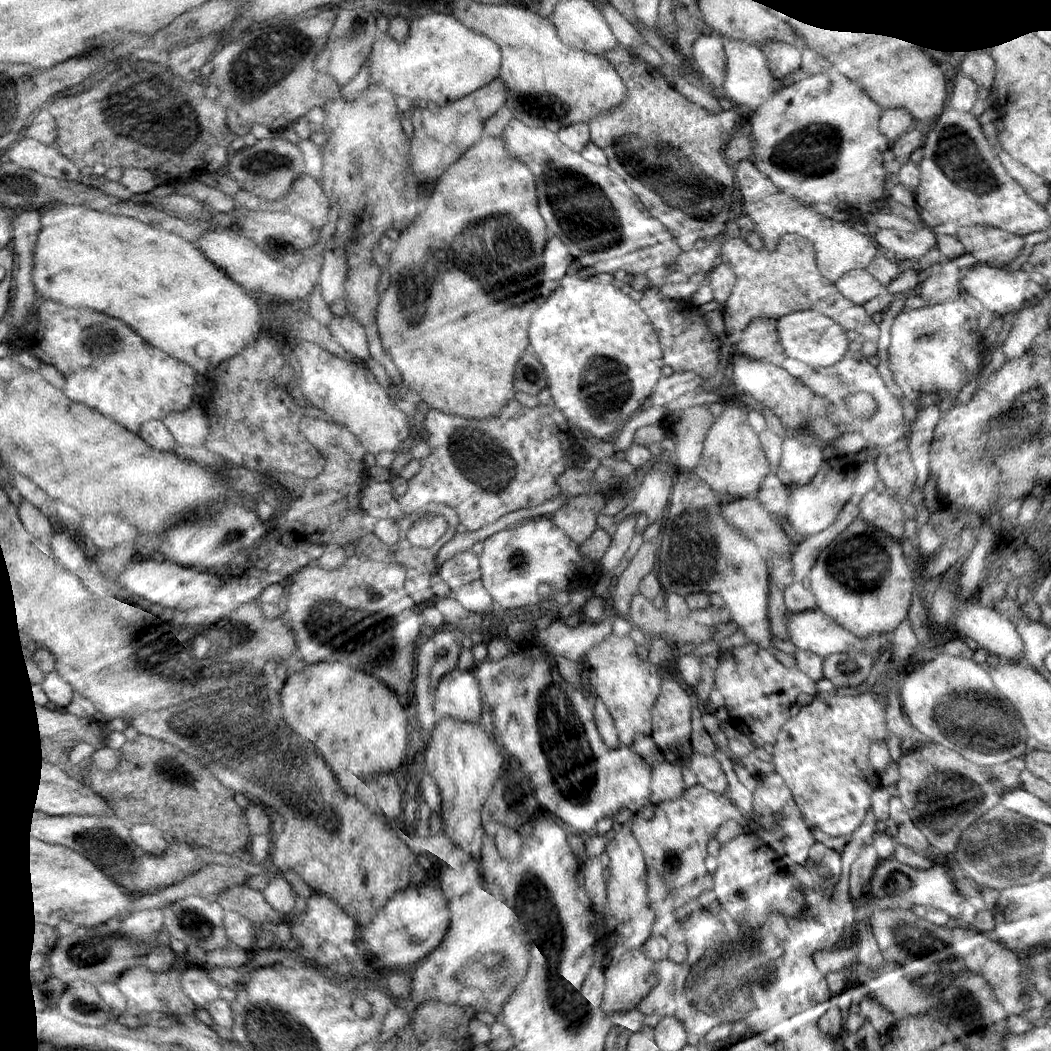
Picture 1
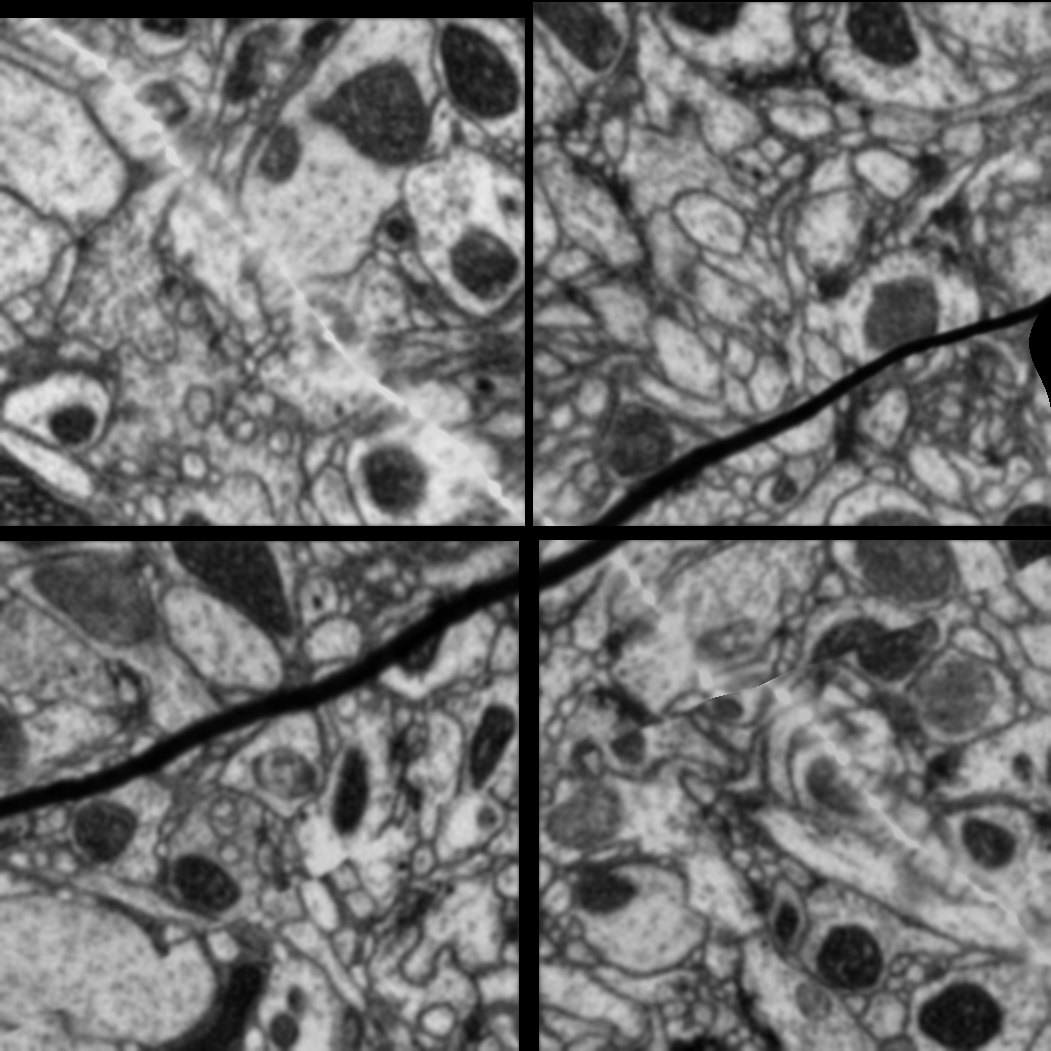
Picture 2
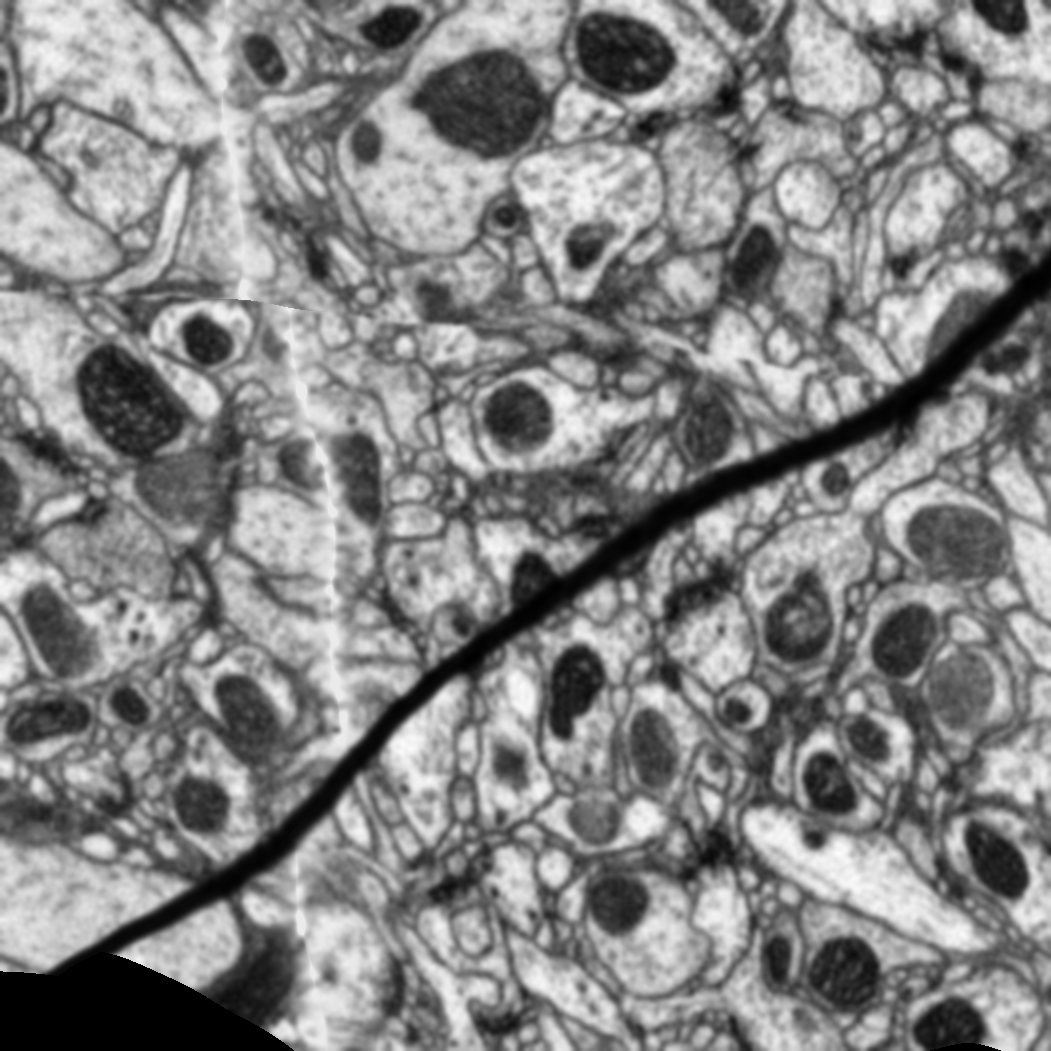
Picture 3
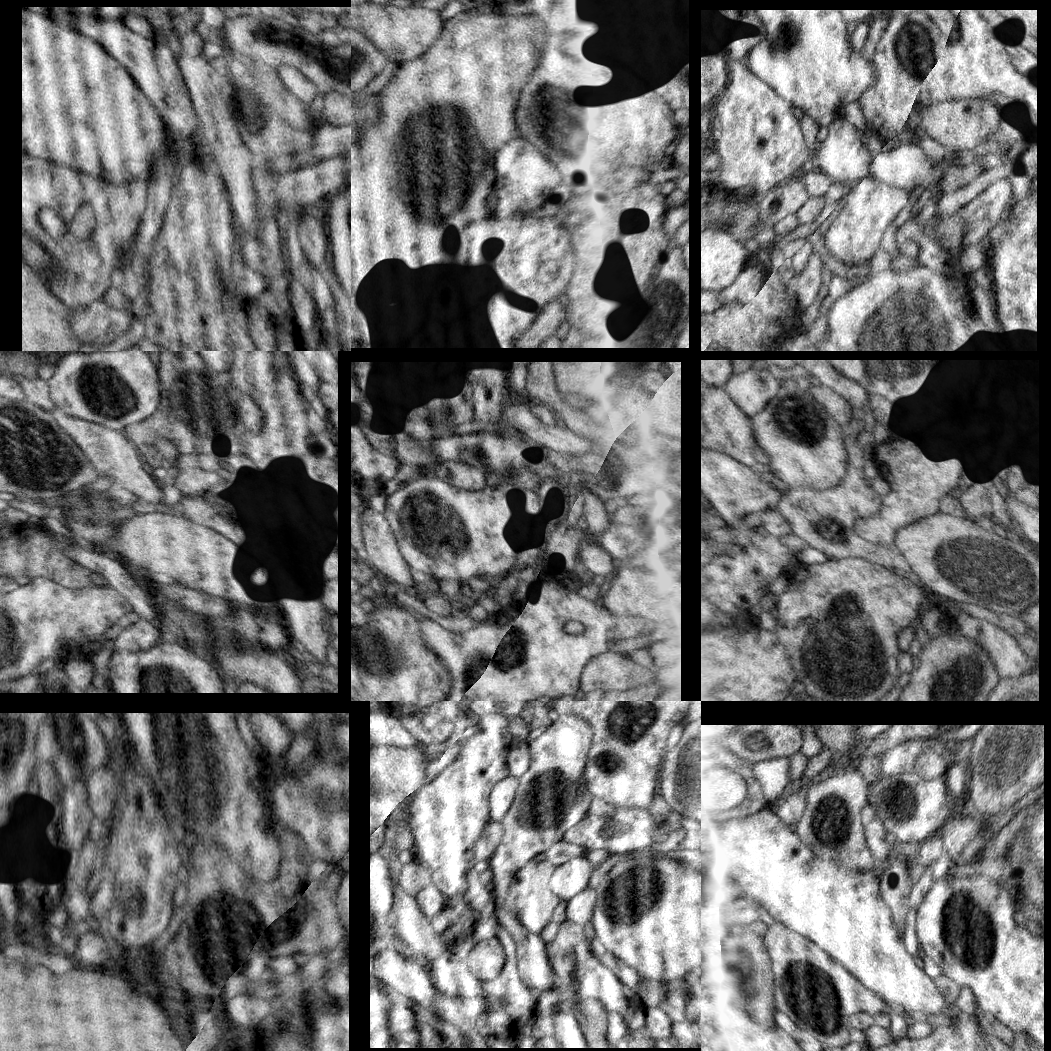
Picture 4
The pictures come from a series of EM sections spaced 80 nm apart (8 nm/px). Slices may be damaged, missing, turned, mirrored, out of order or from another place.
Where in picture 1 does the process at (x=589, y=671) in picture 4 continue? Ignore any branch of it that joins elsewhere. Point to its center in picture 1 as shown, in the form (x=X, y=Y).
(x=668, y=781)

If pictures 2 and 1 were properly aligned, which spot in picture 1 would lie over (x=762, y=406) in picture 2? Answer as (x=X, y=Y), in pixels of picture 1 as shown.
(x=810, y=524)

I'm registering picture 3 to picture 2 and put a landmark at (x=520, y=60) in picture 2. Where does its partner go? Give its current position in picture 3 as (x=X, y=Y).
(x=675, y=28)

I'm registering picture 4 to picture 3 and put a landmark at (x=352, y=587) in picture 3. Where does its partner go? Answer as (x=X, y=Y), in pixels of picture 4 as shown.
(x=297, y=651)

